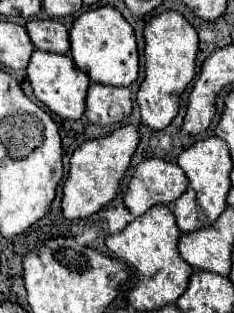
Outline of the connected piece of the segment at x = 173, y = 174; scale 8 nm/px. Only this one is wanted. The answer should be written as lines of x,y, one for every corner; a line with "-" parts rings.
150,158
138,164
136,174
124,194
124,204
134,216
142,216
156,204
170,204
188,188
186,174
174,162

